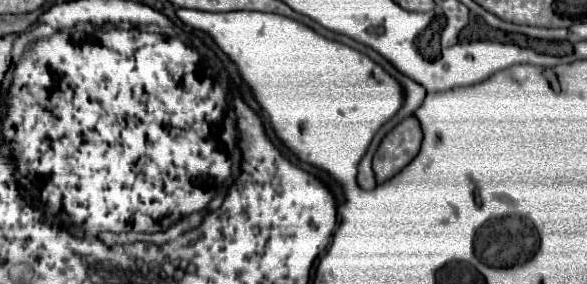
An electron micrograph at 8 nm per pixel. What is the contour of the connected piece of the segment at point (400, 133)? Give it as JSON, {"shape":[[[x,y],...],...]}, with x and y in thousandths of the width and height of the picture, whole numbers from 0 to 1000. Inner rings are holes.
{"shape":[[[693,412],[656,475],[635,553],[635,602],[642,644],[652,644],[676,616],[710,546],[714,518],[717,447],[707,412]]]}

